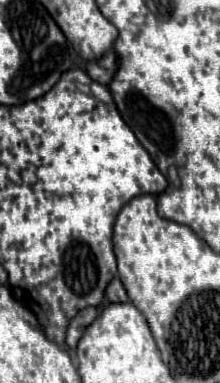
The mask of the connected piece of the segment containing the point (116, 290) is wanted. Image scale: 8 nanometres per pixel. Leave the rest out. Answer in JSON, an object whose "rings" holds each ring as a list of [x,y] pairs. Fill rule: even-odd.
{"rings":[[[113,278],[109,282],[109,286],[105,290],[105,296],[107,296],[109,302],[127,302],[129,300],[127,298],[127,292],[125,292],[125,288],[123,288],[123,284],[121,284],[119,278]]]}

